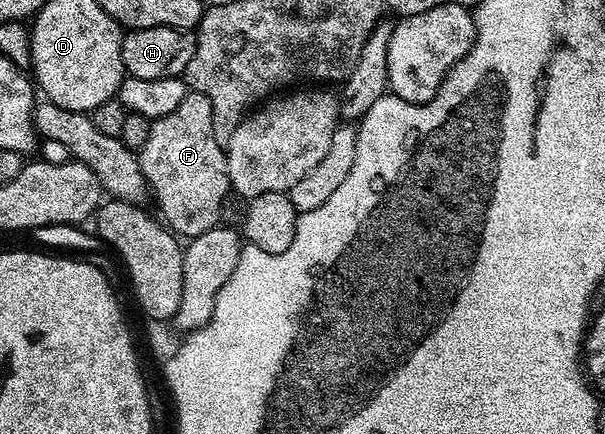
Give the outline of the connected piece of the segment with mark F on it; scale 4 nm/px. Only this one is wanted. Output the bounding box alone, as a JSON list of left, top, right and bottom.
[139,90,231,239]

